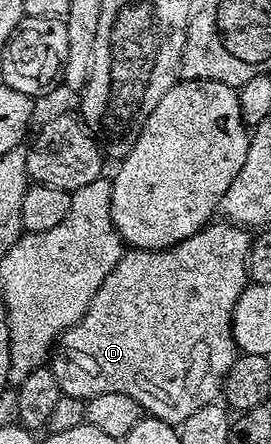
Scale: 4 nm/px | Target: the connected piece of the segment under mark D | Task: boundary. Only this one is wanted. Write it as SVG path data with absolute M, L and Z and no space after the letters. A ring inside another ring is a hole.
M218 219L207 224L205 229L192 234L191 237L184 239L178 245L173 245L171 249L131 248L129 251L123 252L116 267L112 267L108 279L104 279L104 283L100 283L100 291L96 291L96 295L92 295L92 303L88 303L88 311L84 311L82 318L71 329L66 330L56 342L56 348L52 353L52 370L59 381L61 392L68 397L83 399L109 393L128 395L128 399L136 399L139 407L149 416L167 421L168 424L175 427L181 426L182 421L188 419L188 415L200 411L200 407L211 404L223 392L223 381L236 358L234 308L248 284L247 261L252 242L251 234L246 233L249 232L243 226L233 224L225 219Z

